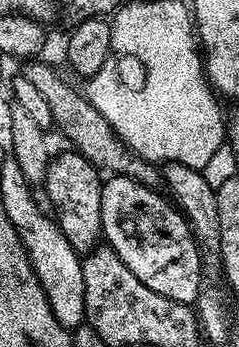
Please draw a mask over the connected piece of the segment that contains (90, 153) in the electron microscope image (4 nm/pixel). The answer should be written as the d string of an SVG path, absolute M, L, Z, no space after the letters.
M34 59L24 69L24 75L44 94L48 108L52 111L57 132L62 132L71 141L73 148L84 159L88 159L103 174L116 177L127 177L149 189L161 190L164 185L164 173L155 162L146 161L143 157L136 156L128 146L114 133L114 128L104 119L90 101L86 100L81 92L78 93L53 69L45 65L42 59Z

